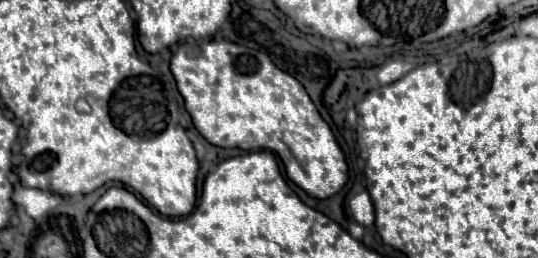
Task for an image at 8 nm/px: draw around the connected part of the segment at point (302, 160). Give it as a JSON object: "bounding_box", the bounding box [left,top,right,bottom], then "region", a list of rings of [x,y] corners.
{"bounding_box":[171,40,347,198],"region":[[[227,40],[185,42],[171,58],[171,74],[185,100],[185,110],[189,112],[193,126],[209,144],[275,152],[285,166],[287,178],[313,198],[329,198],[347,182],[347,164],[329,124],[321,118],[305,88],[293,76],[281,72],[267,54]]]}

